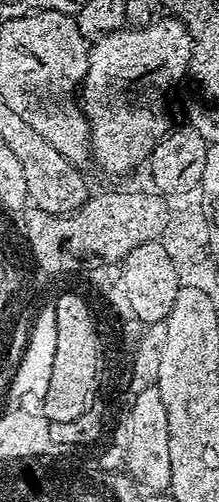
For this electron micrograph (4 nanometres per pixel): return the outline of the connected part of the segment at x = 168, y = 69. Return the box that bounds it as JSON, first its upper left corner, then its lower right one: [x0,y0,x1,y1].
[83,16,193,174]

